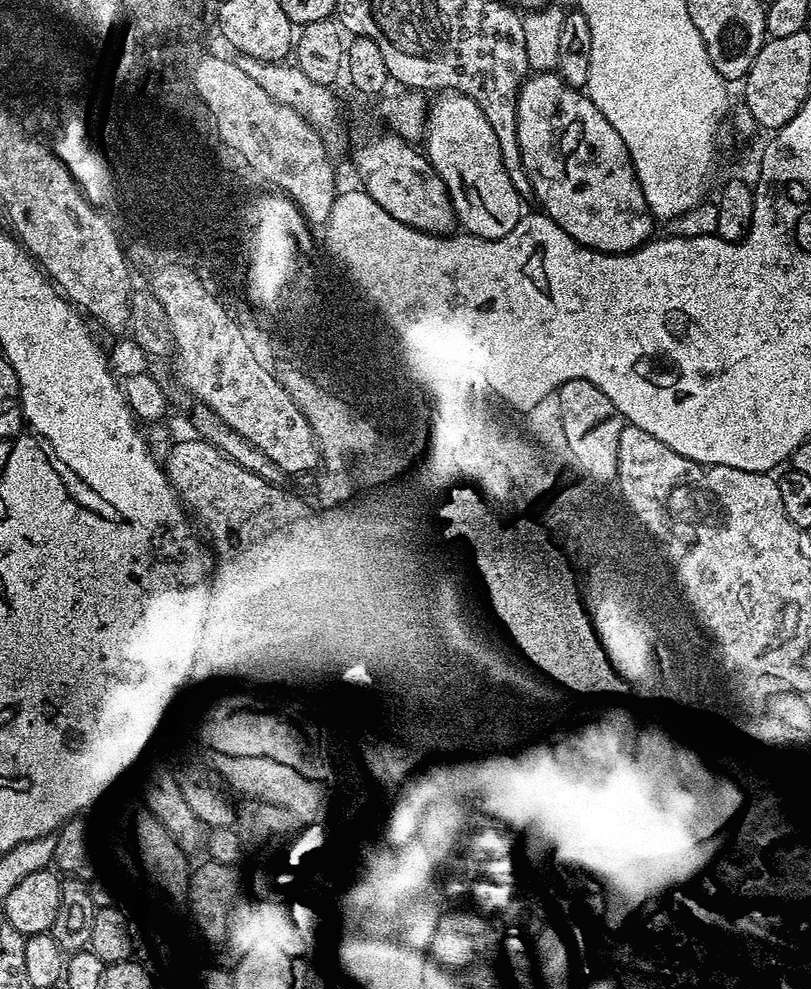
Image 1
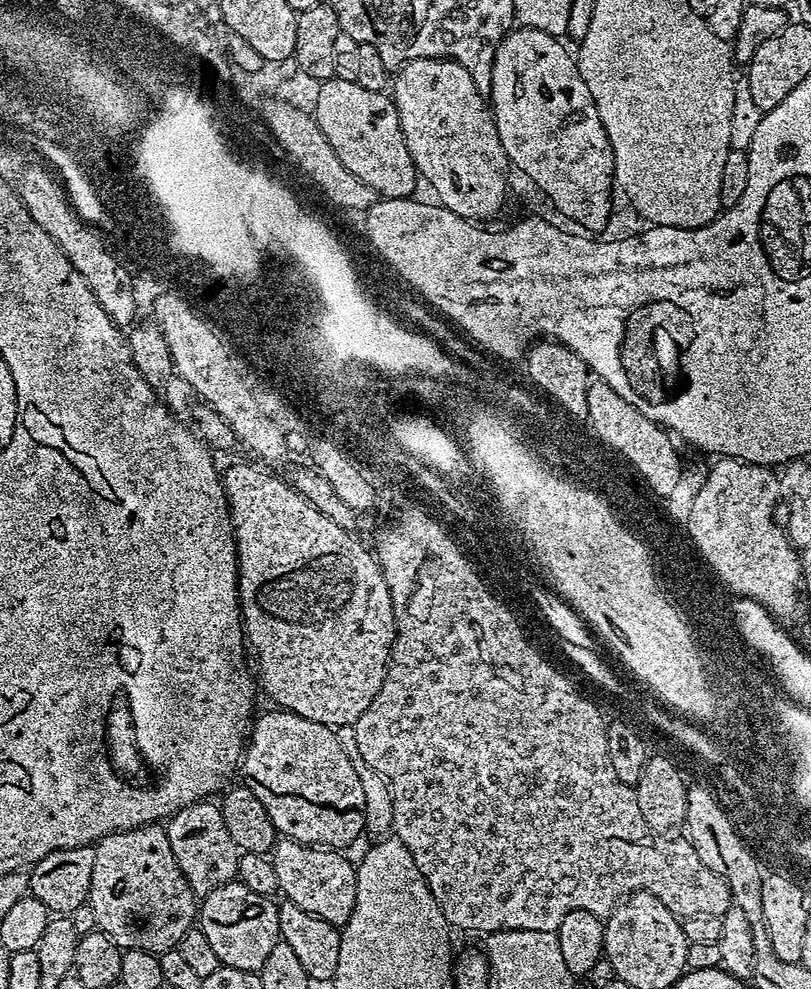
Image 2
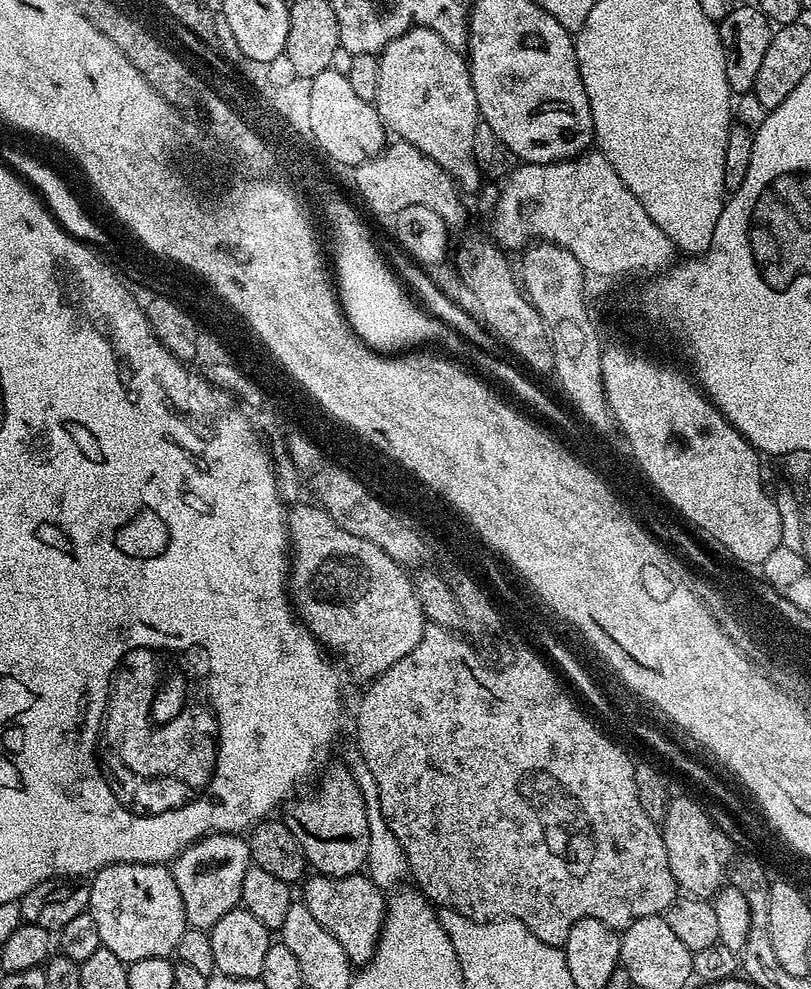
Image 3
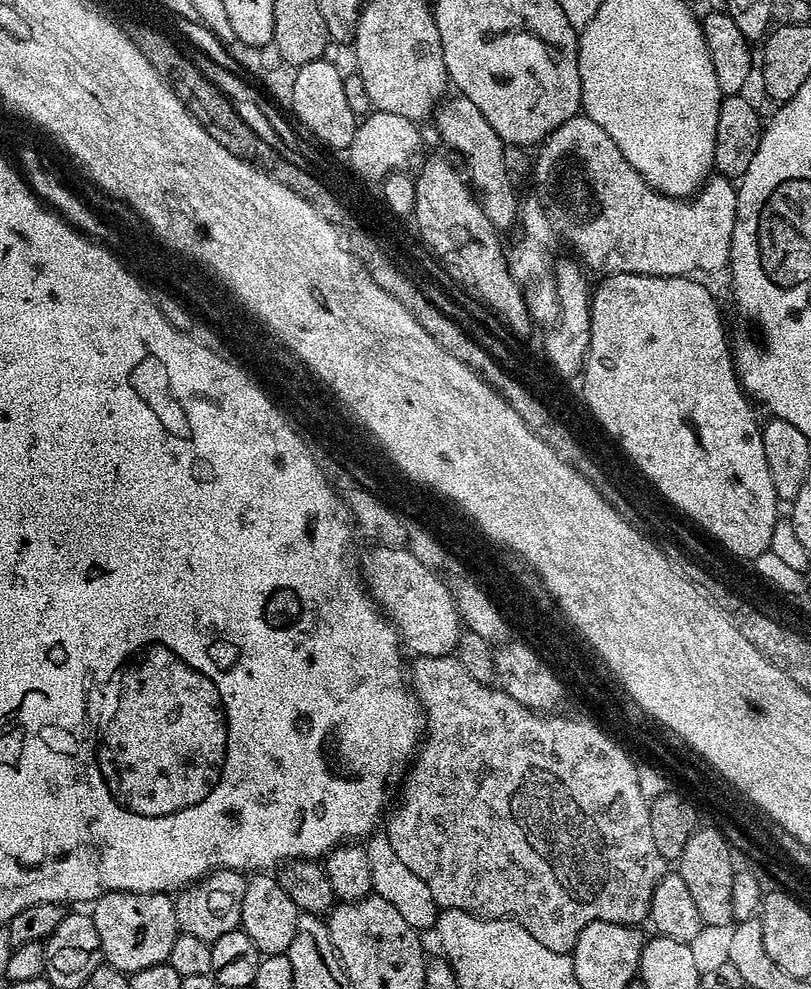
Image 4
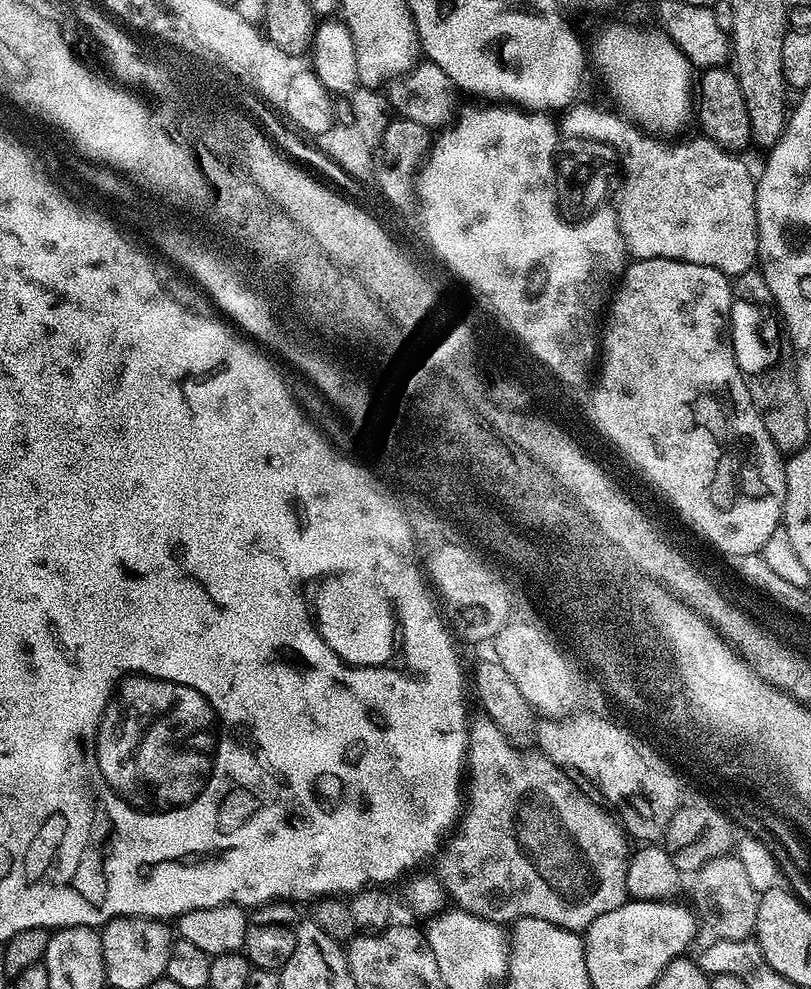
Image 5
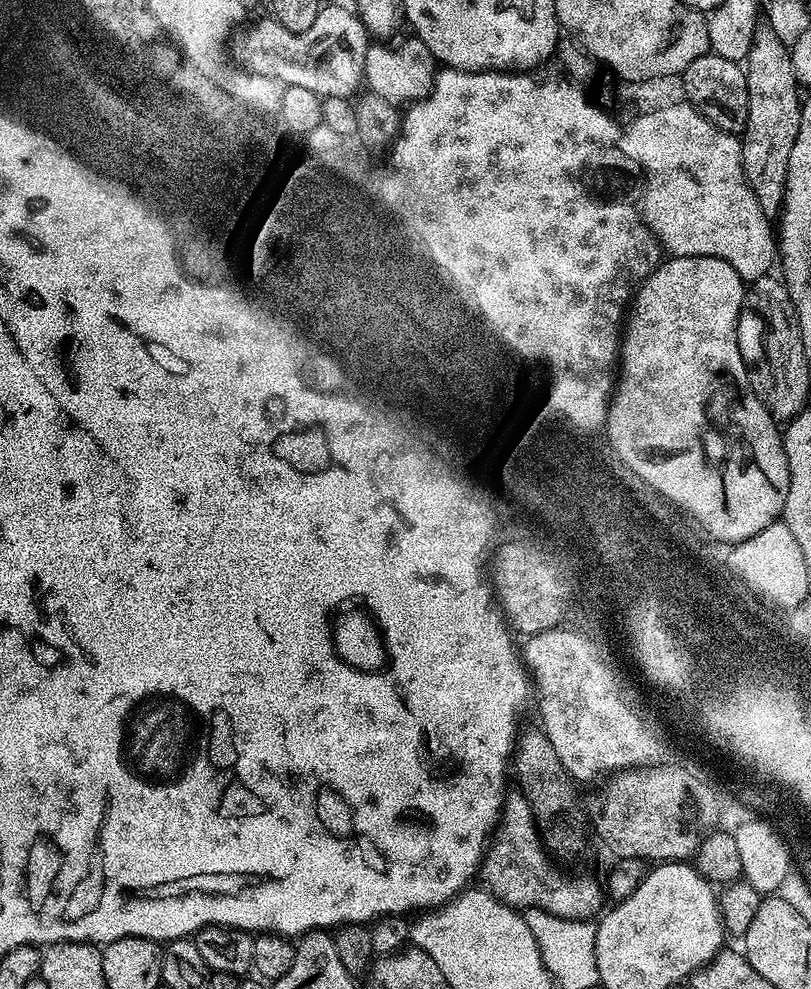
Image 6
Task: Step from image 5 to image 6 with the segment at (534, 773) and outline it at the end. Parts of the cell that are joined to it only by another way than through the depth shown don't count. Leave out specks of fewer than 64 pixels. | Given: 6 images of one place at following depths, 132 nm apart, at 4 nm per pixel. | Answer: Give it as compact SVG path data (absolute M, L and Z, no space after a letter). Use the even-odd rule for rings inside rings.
M523 794L515 795L505 795L502 819L495 829L494 839L487 845L483 860L480 861L480 884L489 895L512 909L540 908L563 920L591 921L605 907L606 892L601 881L599 884L587 875L583 880L570 881L555 863L552 865L552 860L544 849L542 832L532 817L528 799Z

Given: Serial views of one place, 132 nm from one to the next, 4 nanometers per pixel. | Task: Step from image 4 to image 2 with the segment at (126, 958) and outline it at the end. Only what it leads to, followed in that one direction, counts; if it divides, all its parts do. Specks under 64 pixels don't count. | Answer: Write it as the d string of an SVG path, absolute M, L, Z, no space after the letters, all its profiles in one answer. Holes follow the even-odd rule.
M159 823L143 824L140 828L131 828L125 832L112 832L108 836L96 841L95 845L96 857L94 858L94 878L90 878L90 894L88 895L88 904L94 910L94 918L96 919L97 929L111 936L121 950L125 948L141 948L147 952L155 952L157 954L165 952L168 948L175 948L179 945L182 934L186 934L188 928L193 927L194 921L198 916L198 897L190 890L190 886L186 882L186 878L182 874L182 870L178 868L178 862L174 858L174 850L170 850L170 838L167 831Z

